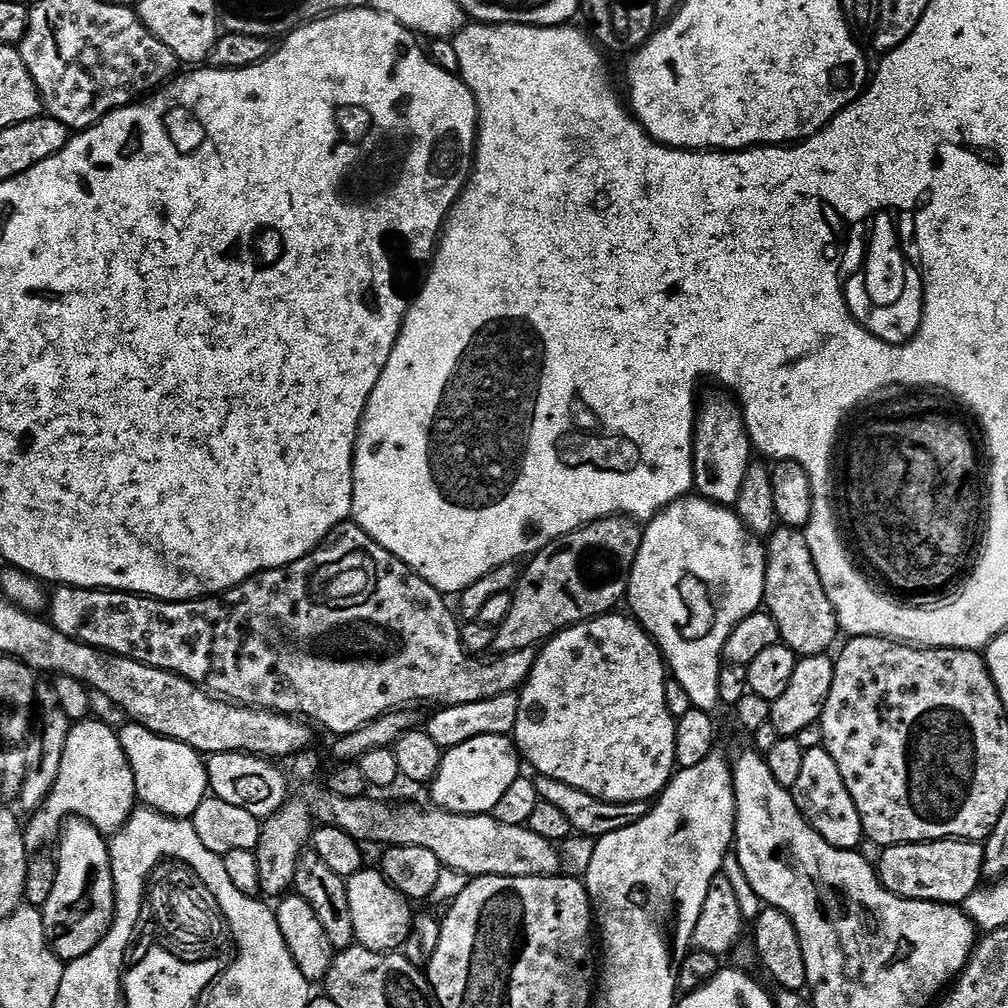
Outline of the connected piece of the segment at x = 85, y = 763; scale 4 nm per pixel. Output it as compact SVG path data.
M89 718L73 723L68 729L66 746L62 750L62 766L58 766L58 778L50 790L47 800L37 808L31 818L24 824L24 837L29 850L44 848L47 844L55 845L60 835L61 824L68 816L81 816L103 834L114 834L131 818L137 807L138 799L135 778L131 764L119 744L117 729L106 725L97 718Z

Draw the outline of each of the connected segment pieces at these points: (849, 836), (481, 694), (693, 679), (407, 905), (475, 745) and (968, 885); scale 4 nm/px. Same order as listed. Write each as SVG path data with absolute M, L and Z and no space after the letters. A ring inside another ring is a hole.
M823 746L805 751L798 782L794 782L790 791L797 813L818 830L820 839L830 842L835 848L853 850L864 843L866 837L862 818L858 818L858 806L854 806L854 798L850 798L850 790L846 790L846 782L842 782L842 773Z
M348 522L343 525L335 534L328 537L320 547L315 548L309 556L304 556L298 562L288 564L285 568L272 568L269 572L259 572L257 576L251 576L246 582L239 584L237 588L232 588L229 592L222 592L215 596L205 596L198 600L157 600L154 596L138 596L135 592L117 592L115 590L89 590L86 588L70 588L67 586L60 586L55 589L56 592L51 593L50 599L46 604L46 616L52 625L59 630L62 634L66 634L66 638L74 638L81 640L83 644L90 645L91 648L98 648L101 652L114 652L117 656L124 656L127 660L136 660L139 664L149 664L155 668L161 668L167 672L176 672L180 676L184 676L190 683L198 685L217 697L223 698L229 702L242 704L250 708L264 708L267 712L282 712L289 716L303 718L305 721L311 722L313 725L325 728L328 732L333 732L333 737L339 738L350 734L354 730L358 730L362 726L366 726L370 722L374 722L380 716L385 716L387 712L394 712L397 710L407 709L408 704L432 704L436 706L451 706L454 704L473 704L474 702L482 702L490 698L498 698L507 692L516 692L524 687L524 683L528 681L528 675L534 670L534 662L538 655L536 648L527 648L526 650L514 650L513 652L505 652L503 654L493 655L493 660L484 660L488 658L473 658L467 650L464 649L464 637L462 635L461 625L456 625L458 616L455 611L452 612L448 609L448 604L445 597L434 586L430 586L430 582L426 582L418 573L409 570L403 562L394 554L390 554L381 544L374 542L374 538L370 538L370 534L363 532L355 522Z
M685 498L676 500L668 508L662 509L657 516L647 521L646 527L644 528L644 541L638 550L638 558L634 562L632 573L630 574L626 604L632 607L632 609L630 609L631 615L639 620L644 631L656 641L656 647L659 648L665 665L670 669L671 679L682 682L683 688L686 689L686 694L690 694L692 706L705 710L716 710L716 708L719 709L721 707L720 695L718 694L718 674L722 667L726 638L730 638L734 626L738 626L738 622L742 622L742 618L746 618L752 612L761 611L762 605L764 604L768 553L765 545L762 543L761 537L755 536L751 530L743 524L731 507L723 504L712 504L703 498L692 499L693 498Z
M379 870L359 872L347 877L347 882L356 944L375 952L394 952L403 949L406 938L410 934L414 915L413 905L408 897L401 894Z
M486 734L482 738L470 738L470 742L462 742L462 746L445 751L438 774L430 785L431 803L437 809L454 814L491 814L494 806L498 806L502 794L506 794L507 788L522 774L520 764L522 757L511 735Z
M926 840L923 844L895 844L883 849L878 865L884 889L907 900L963 905L981 887L984 845L971 840Z

